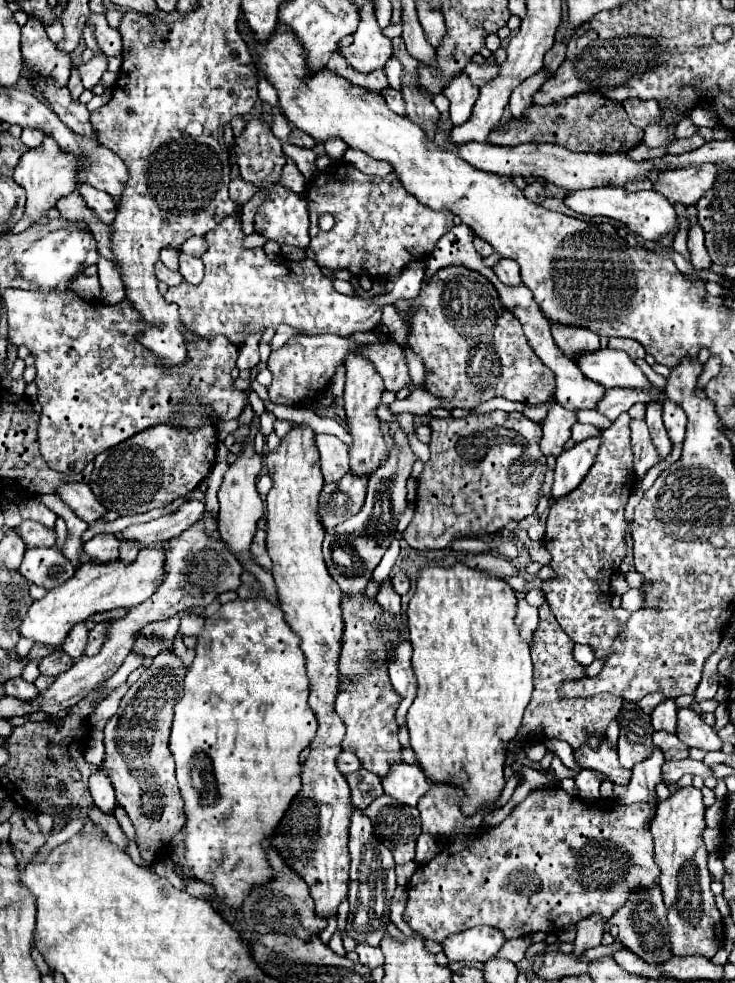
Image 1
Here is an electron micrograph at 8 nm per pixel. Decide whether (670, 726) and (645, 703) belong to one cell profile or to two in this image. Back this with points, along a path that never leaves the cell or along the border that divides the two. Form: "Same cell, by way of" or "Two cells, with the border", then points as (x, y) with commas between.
Two cells, with the border (651, 714), (655, 710), (655, 707), (659, 705), (659, 703), (667, 701), (668, 698)

